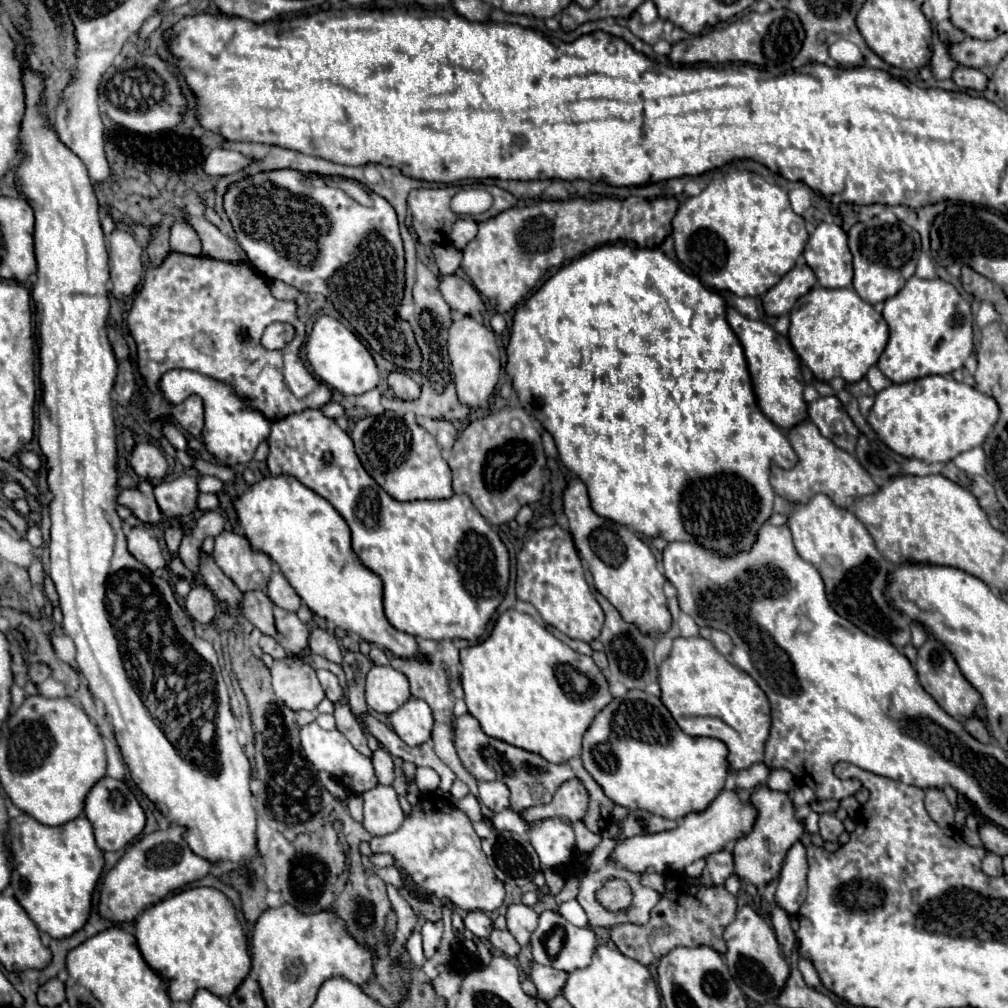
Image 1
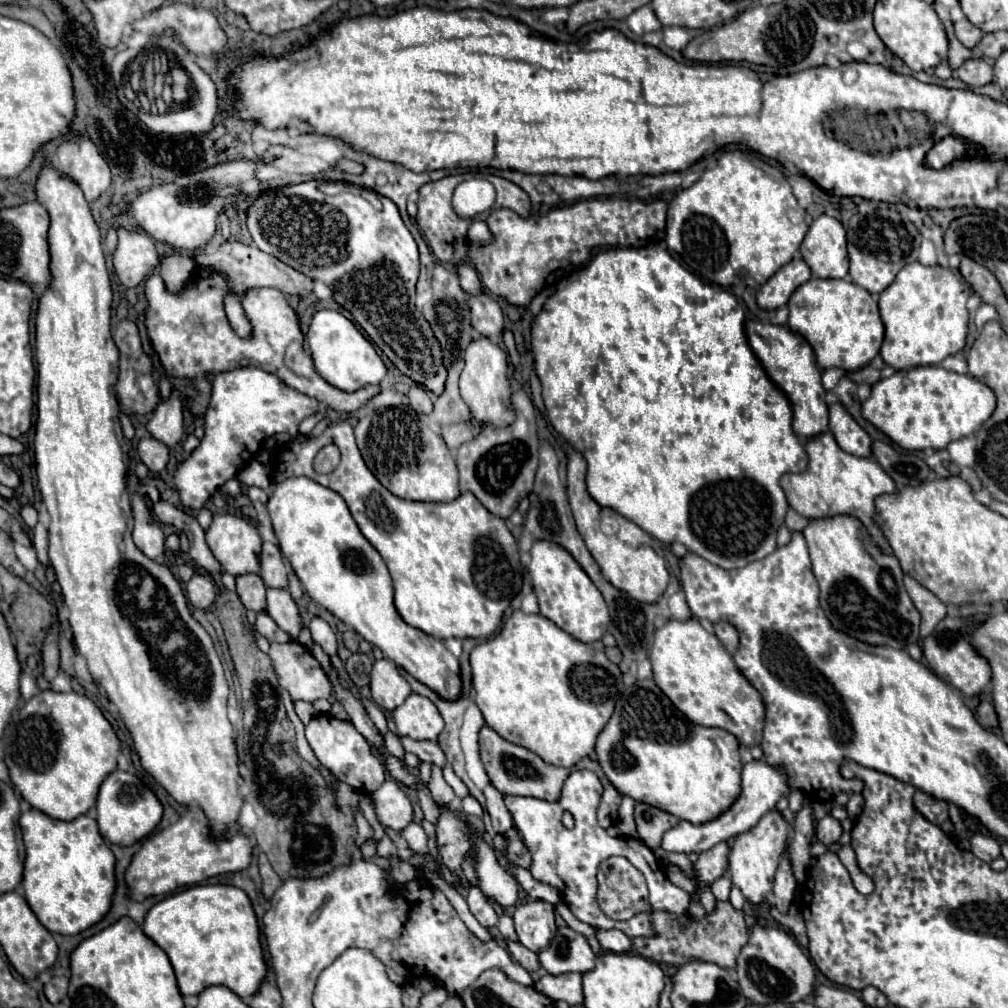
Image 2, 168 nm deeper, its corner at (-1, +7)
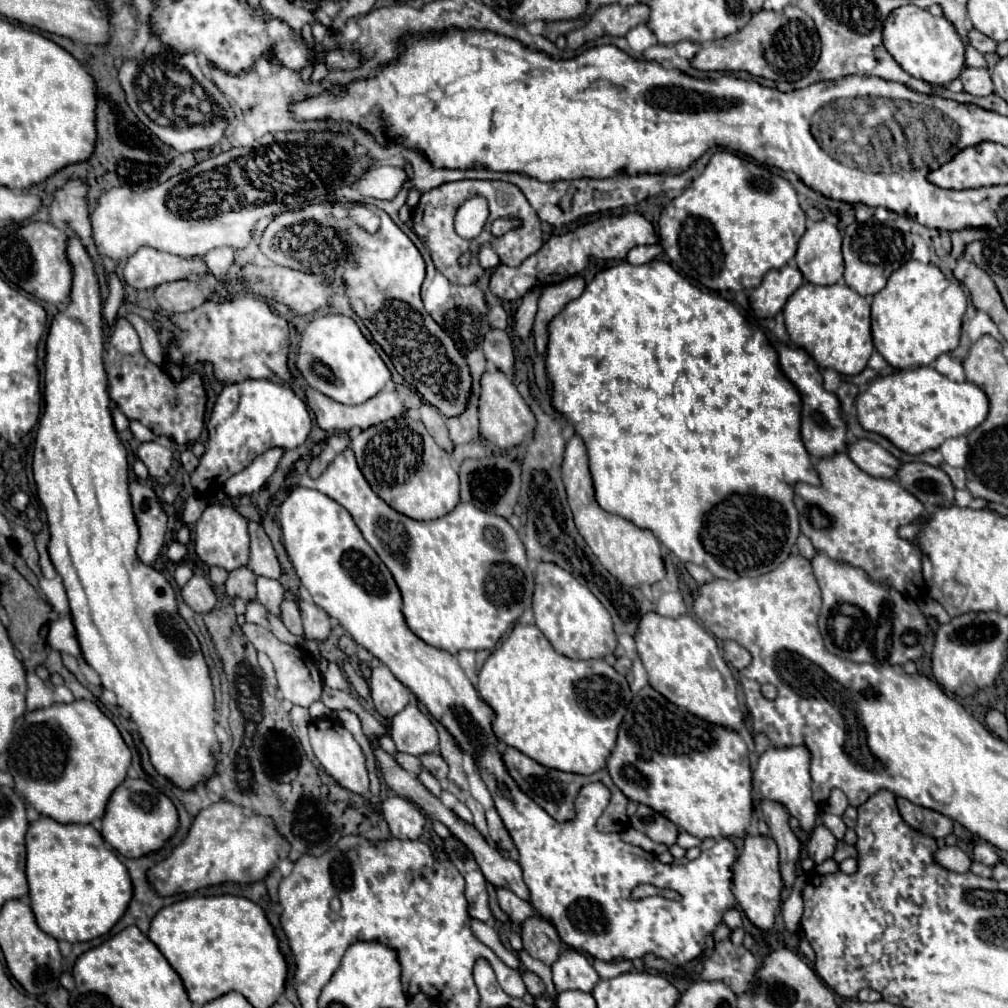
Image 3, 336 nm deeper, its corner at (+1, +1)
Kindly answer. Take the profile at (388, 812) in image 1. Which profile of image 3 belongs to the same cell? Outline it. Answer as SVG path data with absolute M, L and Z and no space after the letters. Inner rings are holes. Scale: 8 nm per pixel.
M389 797L383 803L383 815L391 835L397 839L419 839L425 827L423 811L403 797Z

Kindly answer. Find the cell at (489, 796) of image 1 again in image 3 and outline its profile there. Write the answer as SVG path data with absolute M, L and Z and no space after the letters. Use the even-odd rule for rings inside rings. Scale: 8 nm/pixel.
M495 809L487 811L487 825L489 825L489 837L497 843L497 847L503 849L503 851L511 851L513 849L513 839L507 833L507 829L505 829L505 825L503 825L503 821L497 815Z

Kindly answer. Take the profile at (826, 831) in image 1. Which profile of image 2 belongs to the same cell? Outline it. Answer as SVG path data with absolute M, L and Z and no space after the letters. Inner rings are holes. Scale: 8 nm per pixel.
M825 815L825 817L817 823L817 831L815 831L815 833L817 833L817 839L819 839L821 843L833 845L833 843L839 841L843 829L841 829L841 823L839 823L835 817Z

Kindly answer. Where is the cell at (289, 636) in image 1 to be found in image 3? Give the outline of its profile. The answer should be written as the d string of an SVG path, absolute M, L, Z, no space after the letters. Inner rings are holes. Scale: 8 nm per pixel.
M257 577L257 601L263 603L273 615L279 615L279 605L283 601L283 587L277 579Z

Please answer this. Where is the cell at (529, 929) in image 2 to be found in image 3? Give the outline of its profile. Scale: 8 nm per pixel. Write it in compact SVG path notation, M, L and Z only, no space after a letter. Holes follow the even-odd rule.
M533 915L523 923L521 937L523 937L525 951L531 957L543 961L545 965L553 965L561 953L561 939L555 927L543 921L539 915Z

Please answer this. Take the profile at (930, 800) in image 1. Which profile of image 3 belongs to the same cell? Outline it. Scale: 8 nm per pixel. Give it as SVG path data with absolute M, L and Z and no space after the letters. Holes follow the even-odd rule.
M897 797L897 807L899 807L903 821L923 835L941 839L941 837L947 837L949 833L953 833L953 821L937 811L913 805L911 801L901 799L901 797Z

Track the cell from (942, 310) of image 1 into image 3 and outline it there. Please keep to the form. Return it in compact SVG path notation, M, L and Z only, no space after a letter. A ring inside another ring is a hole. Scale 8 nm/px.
M911 259L895 269L887 285L873 297L871 335L875 349L895 369L931 365L941 353L959 345L965 307L967 297L959 283L949 281L937 265Z

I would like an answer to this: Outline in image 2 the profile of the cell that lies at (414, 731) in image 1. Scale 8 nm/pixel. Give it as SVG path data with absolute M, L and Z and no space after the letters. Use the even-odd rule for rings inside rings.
M411 693L405 703L393 711L393 719L399 735L407 735L417 741L437 741L437 735L443 729L443 721L437 707L427 697L417 693Z

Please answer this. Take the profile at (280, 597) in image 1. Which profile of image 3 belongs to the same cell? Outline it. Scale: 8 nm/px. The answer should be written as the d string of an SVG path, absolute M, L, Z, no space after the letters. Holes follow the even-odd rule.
M249 521L249 537L251 537L251 547L249 547L249 563L247 563L247 567L255 575L279 579L279 575L281 575L279 561L275 557L273 545L271 545L267 533L263 531L261 523Z

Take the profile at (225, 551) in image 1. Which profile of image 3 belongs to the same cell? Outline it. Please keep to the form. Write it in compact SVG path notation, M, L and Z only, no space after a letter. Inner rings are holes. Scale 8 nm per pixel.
M221 503L207 505L199 521L195 523L195 553L207 565L217 565L227 571L247 565L247 559L249 559L247 519L229 505L221 505Z

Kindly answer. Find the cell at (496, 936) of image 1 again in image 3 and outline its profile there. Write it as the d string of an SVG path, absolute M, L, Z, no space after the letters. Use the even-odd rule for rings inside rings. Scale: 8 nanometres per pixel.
M525 971L525 973L523 973L523 983L525 983L527 991L529 991L533 997L541 997L541 995L545 993L545 985L543 985L541 977L535 975L535 973L531 973L531 971Z

